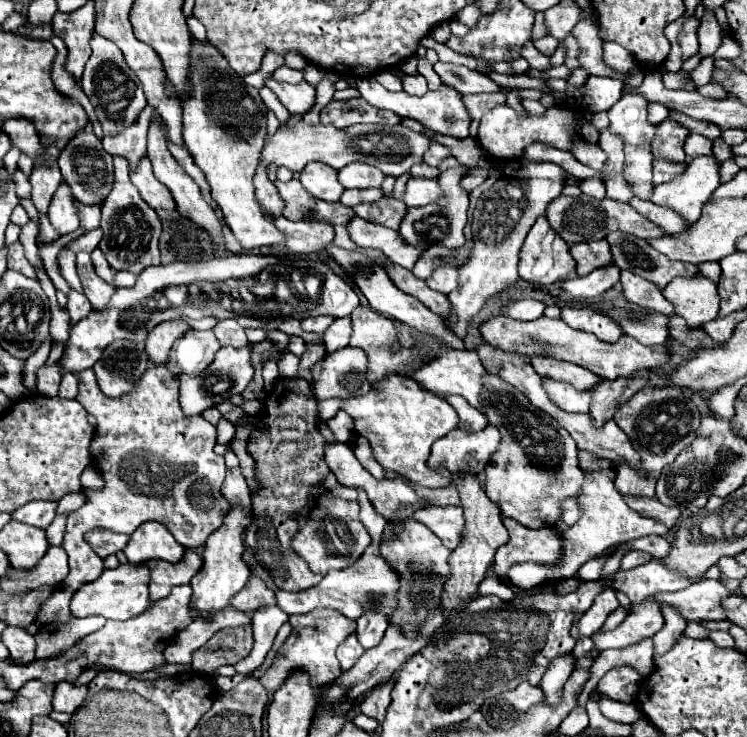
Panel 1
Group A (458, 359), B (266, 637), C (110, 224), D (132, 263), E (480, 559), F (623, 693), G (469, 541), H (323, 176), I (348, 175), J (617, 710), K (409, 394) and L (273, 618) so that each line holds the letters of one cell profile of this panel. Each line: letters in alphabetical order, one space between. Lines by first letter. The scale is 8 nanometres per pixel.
A
B L
C D
E G
F
H
I
J
K

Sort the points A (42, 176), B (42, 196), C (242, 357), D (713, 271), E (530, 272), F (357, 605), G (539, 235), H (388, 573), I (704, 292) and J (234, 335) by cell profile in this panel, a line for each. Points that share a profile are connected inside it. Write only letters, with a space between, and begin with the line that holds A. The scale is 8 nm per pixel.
A B
C
D
E G
F H
I
J

